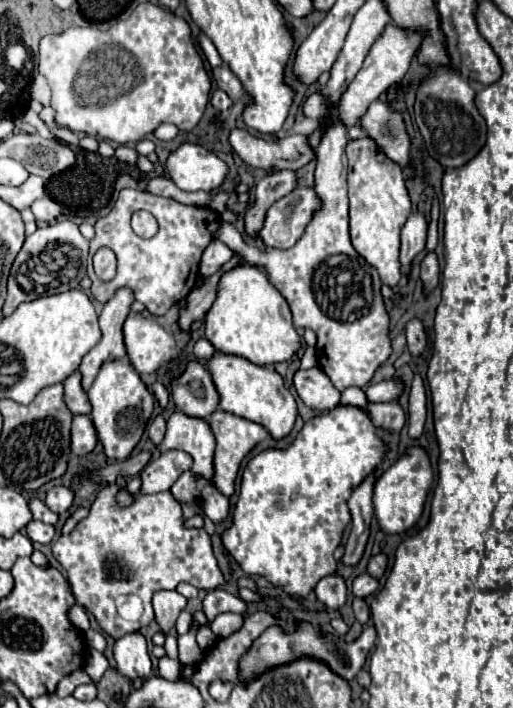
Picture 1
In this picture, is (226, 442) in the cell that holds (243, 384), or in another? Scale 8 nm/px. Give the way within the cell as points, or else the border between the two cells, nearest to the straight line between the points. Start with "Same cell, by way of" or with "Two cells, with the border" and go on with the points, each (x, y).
Two cells, with the border (218, 408), (233, 413), (237, 417), (244, 417), (249, 419), (249, 421), (260, 423), (267, 429), (269, 435)

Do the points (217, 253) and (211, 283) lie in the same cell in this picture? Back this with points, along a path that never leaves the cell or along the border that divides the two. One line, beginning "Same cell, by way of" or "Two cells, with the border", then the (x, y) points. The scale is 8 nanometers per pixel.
Two cells, with the border (205, 278), (209, 278), (217, 273), (221, 267), (225, 266), (225, 263), (228, 263), (234, 257), (234, 254)

